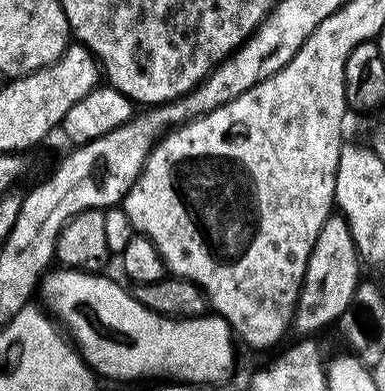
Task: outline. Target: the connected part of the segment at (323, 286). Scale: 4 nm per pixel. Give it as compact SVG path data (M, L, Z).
M331 215L324 227L320 227L320 235L316 235L316 243L312 247L312 255L308 259L302 280L302 290L298 293L298 307L293 324L299 329L299 334L317 334L317 329L322 329L333 321L335 324L351 308L354 293L360 287L358 265L360 266L358 248L354 246L346 218Z

